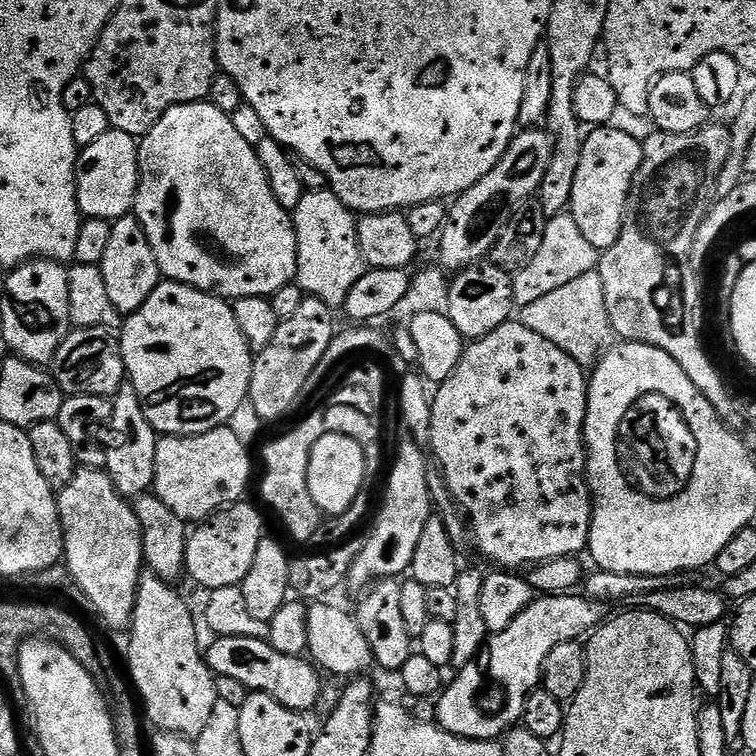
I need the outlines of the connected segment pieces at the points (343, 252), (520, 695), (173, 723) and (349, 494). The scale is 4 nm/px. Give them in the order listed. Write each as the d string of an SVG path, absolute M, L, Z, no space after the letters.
M331 189L305 191L292 213L296 238L295 283L305 295L324 300L333 312L341 311L351 287L368 271L358 244L358 218Z
M544 594L533 600L506 630L489 635L486 646L464 668L455 673L456 677L447 681L446 687L439 693L436 704L435 723L450 734L467 740L496 740L523 721L526 710L526 698L541 687L544 675L546 654L562 642L580 640L600 627L606 619L605 605L599 600L589 599L584 594Z
M141 575L132 623L127 633L127 675L131 687L138 693L143 711L146 716L148 711L148 716L157 724L157 729L197 738L206 730L211 711L214 710L217 700L216 676L208 667L202 648L199 648L196 620L192 617L187 602L176 590L173 585L157 576Z
M331 432L318 442L314 442L312 453L308 459L308 496L314 498L316 507L320 509L325 517L331 518L350 511L357 503L360 491L364 488L364 475L368 472L369 457L364 455L364 447L360 445L359 439L354 436L347 436L341 432Z

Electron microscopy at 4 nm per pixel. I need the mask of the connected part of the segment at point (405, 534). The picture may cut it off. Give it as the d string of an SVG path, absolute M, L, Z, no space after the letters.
M407 442L396 456L396 465L388 476L388 489L384 492L384 505L376 516L376 525L368 541L352 558L352 569L348 571L347 587L367 589L378 580L400 578L411 569L414 550L426 530L428 517L433 515L432 495L428 492L429 465L424 465L421 445Z

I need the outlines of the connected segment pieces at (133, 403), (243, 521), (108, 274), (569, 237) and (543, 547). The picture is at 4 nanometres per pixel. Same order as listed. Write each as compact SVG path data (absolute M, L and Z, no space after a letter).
M125 382L112 400L110 432L111 428L113 434L116 435L117 442L120 444L111 445L108 448L107 474L125 498L143 496L152 488L154 454L156 453L158 434L150 426L132 384Z
M237 502L231 506L225 506L219 512L208 517L207 520L197 523L196 529L191 529L186 546L186 576L194 583L201 584L204 590L221 588L222 586L239 586L250 574L250 566L254 566L254 554L258 554L260 541L265 539L264 520L260 512L252 504Z
M129 214L111 221L110 242L106 245L106 254L102 254L99 270L106 282L106 294L110 294L110 302L121 314L131 314L150 298L150 294L162 283L158 258L154 258L154 250L146 238L146 230L142 230L140 220L135 214Z
M561 214L549 219L546 234L542 234L542 247L526 266L522 266L512 276L512 302L517 309L530 306L530 302L538 302L538 298L550 294L561 286L574 282L574 278L582 278L582 274L597 271L602 255L601 249L590 246L590 241L582 235L578 222L574 222L571 214Z
M509 322L498 326L481 340L473 340L465 347L460 364L446 378L444 384L435 389L432 401L432 439L430 449L436 455L439 471L444 477L450 494L463 515L470 521L470 528L476 531L476 536L484 544L492 544L496 540L496 560L501 569L520 570L523 564L539 566L549 560L561 560L567 556L576 558L588 546L590 530L592 529L592 494L588 490L586 475L586 449L584 446L584 419L588 409L588 381L585 369L581 368L574 358L566 354L566 350L558 350L554 342L542 338L542 334L534 334L525 324Z

